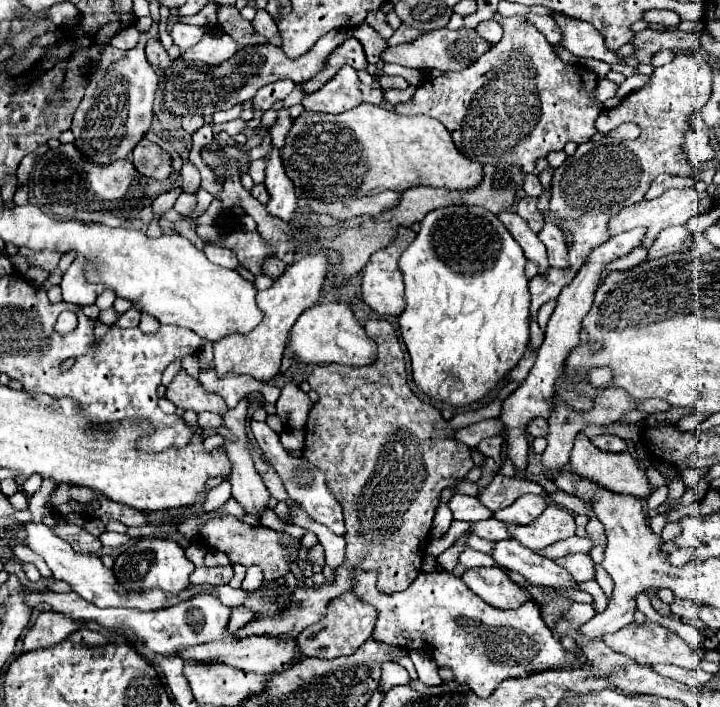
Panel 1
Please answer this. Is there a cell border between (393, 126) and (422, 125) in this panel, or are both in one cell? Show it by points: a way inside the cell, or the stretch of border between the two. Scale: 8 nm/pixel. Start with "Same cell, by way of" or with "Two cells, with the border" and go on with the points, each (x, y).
Same cell, by way of (408, 128)

